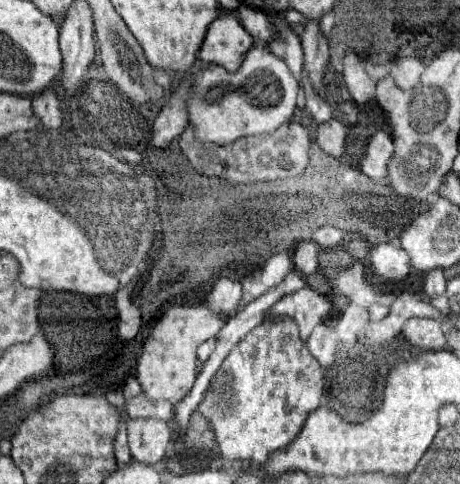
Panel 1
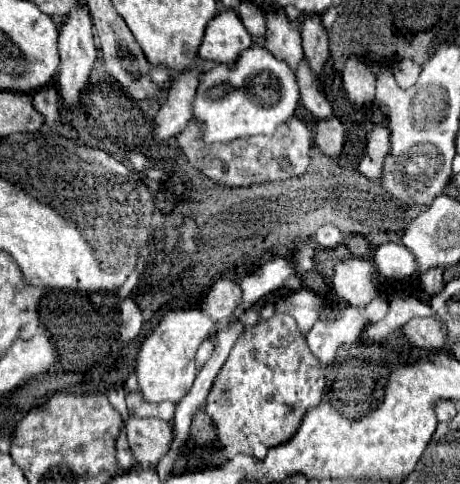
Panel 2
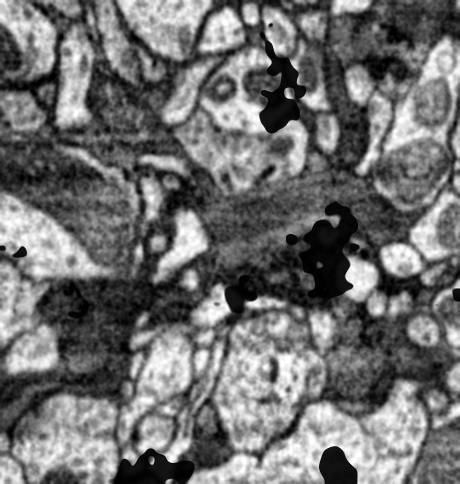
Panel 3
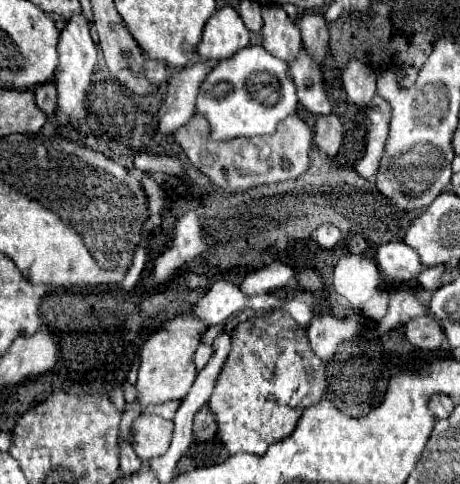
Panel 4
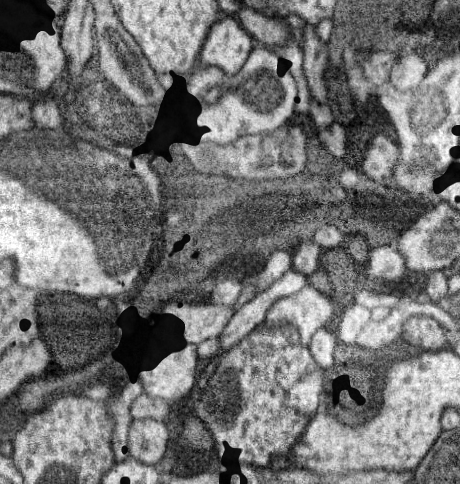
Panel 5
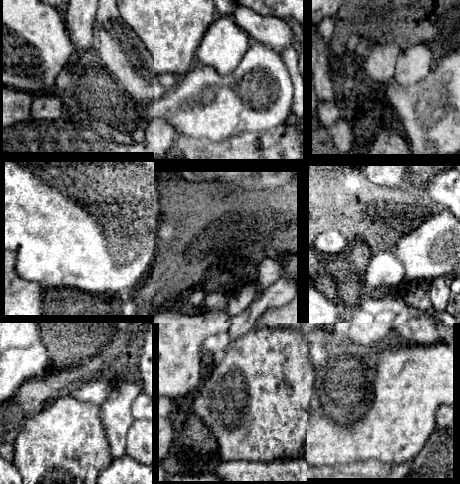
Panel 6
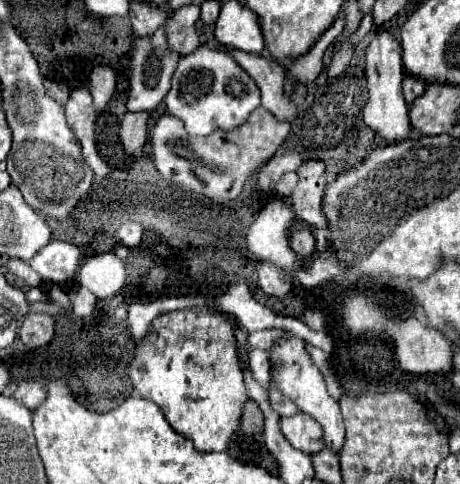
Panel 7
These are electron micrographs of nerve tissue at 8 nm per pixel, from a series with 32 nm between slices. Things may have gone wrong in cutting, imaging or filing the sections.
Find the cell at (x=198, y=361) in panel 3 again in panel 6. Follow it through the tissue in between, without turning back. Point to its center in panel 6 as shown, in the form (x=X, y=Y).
(x=217, y=343)

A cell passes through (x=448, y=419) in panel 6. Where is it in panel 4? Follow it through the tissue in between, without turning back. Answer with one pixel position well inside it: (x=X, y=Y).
(x=442, y=407)

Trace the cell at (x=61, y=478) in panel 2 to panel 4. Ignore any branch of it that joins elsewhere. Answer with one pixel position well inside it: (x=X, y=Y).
(x=69, y=447)

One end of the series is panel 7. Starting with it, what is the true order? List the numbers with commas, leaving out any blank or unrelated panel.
7, 3, 4, 2, 1, 5, 6

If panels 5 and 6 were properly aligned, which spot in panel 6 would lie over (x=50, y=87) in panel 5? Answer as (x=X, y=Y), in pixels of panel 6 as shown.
(x=53, y=77)

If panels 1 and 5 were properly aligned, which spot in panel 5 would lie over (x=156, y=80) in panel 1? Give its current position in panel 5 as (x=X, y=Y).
(x=156, y=80)

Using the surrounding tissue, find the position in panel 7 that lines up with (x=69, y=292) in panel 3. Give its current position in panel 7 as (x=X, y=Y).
(x=390, y=292)

